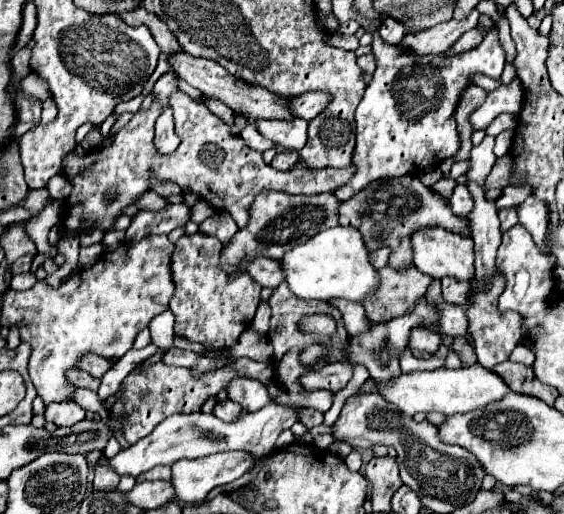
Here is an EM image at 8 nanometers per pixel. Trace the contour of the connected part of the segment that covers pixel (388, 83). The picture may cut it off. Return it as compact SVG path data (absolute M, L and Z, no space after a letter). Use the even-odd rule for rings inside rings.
M377 29L369 33L373 35L371 47L377 67L355 111L357 147L353 153L353 165L357 165L357 173L347 185L335 191L341 201L351 199L371 181L413 175L447 157L453 157L461 147L455 121L455 109L461 101L461 93L471 85L473 75L483 73L499 79L505 65L505 51L499 45L497 29L489 31L477 47L463 51L461 55L439 53L427 57L415 57L409 49L385 43ZM437 89L443 89L441 99L437 97Z

